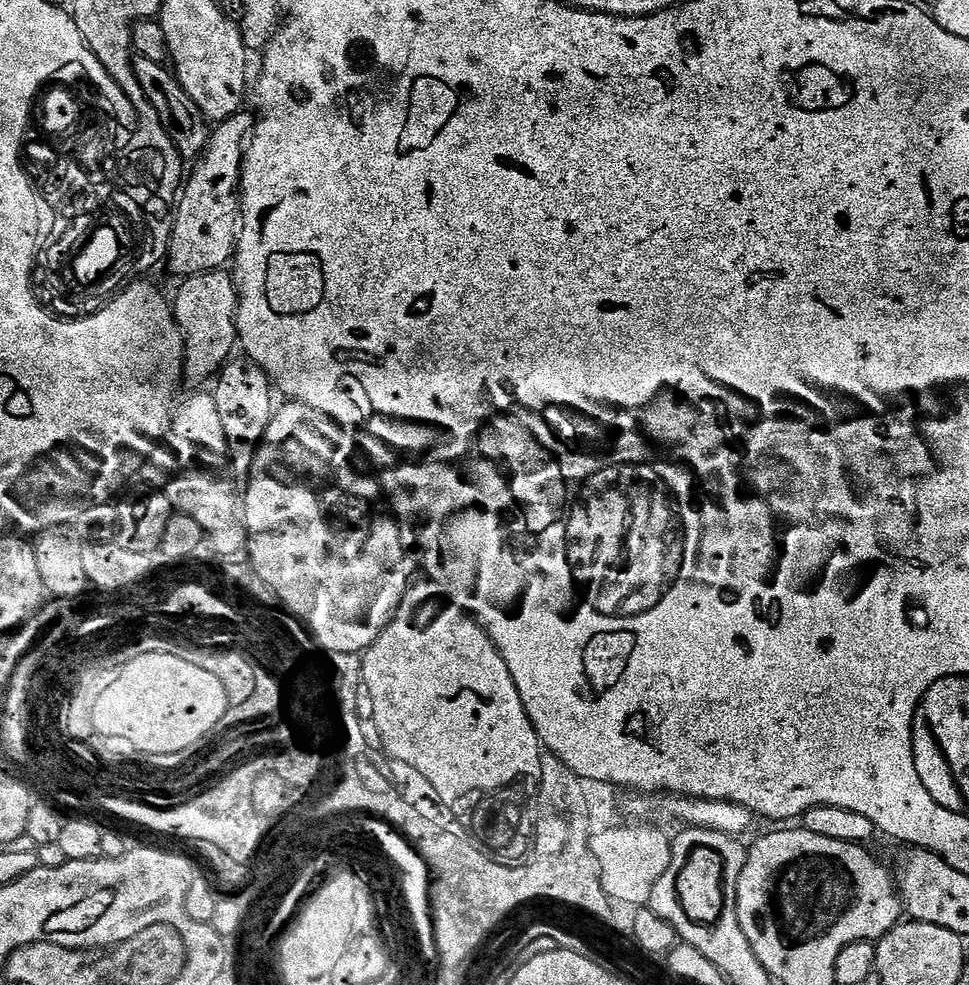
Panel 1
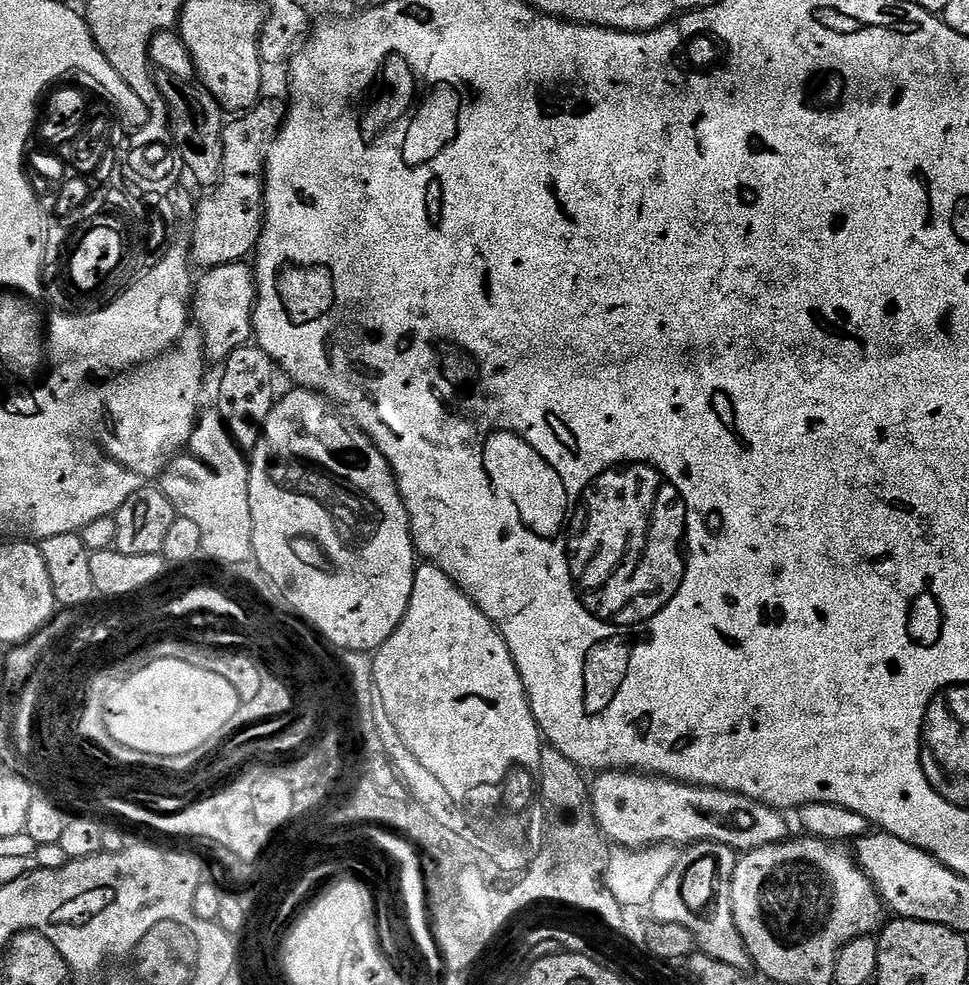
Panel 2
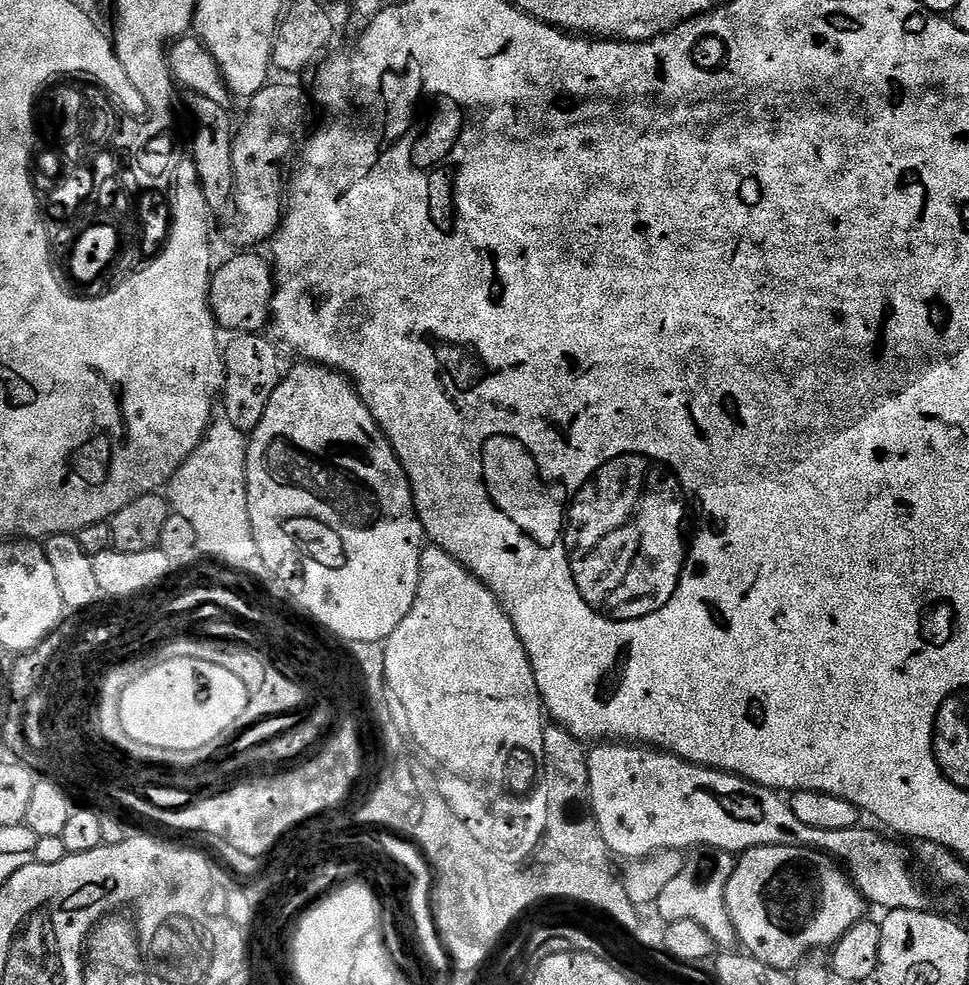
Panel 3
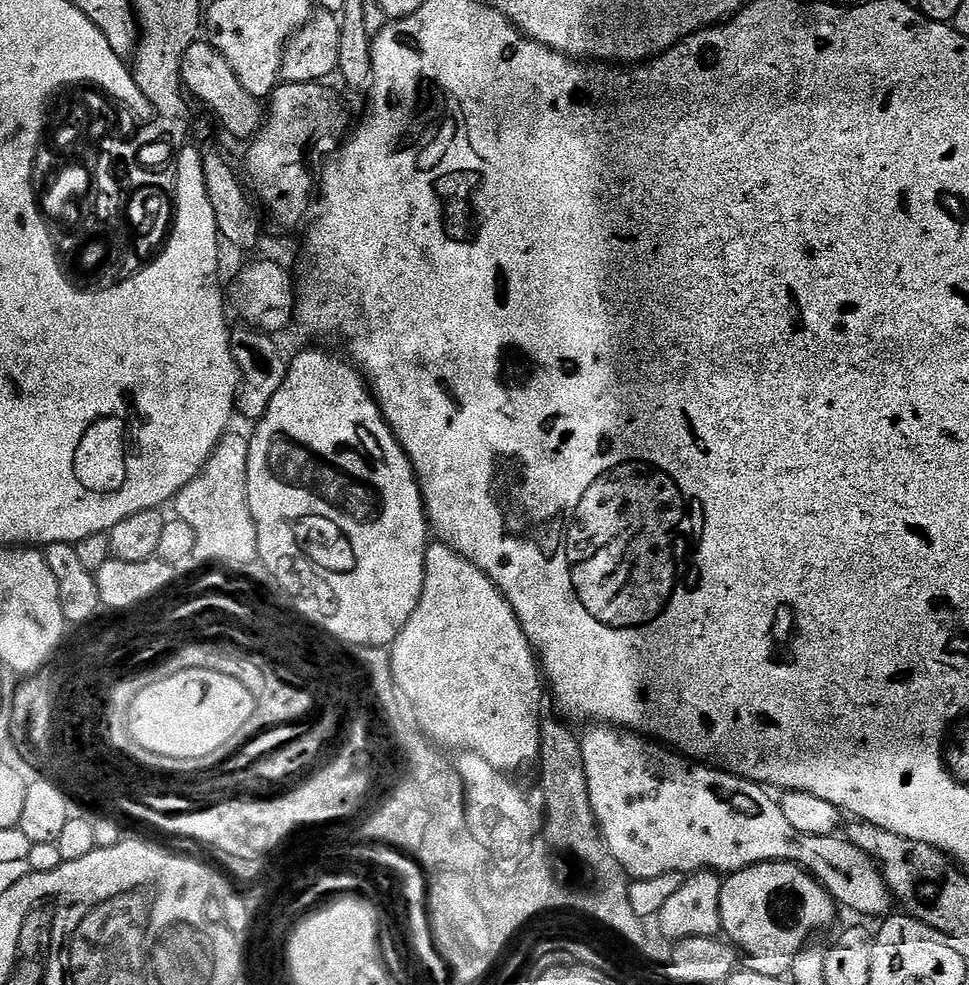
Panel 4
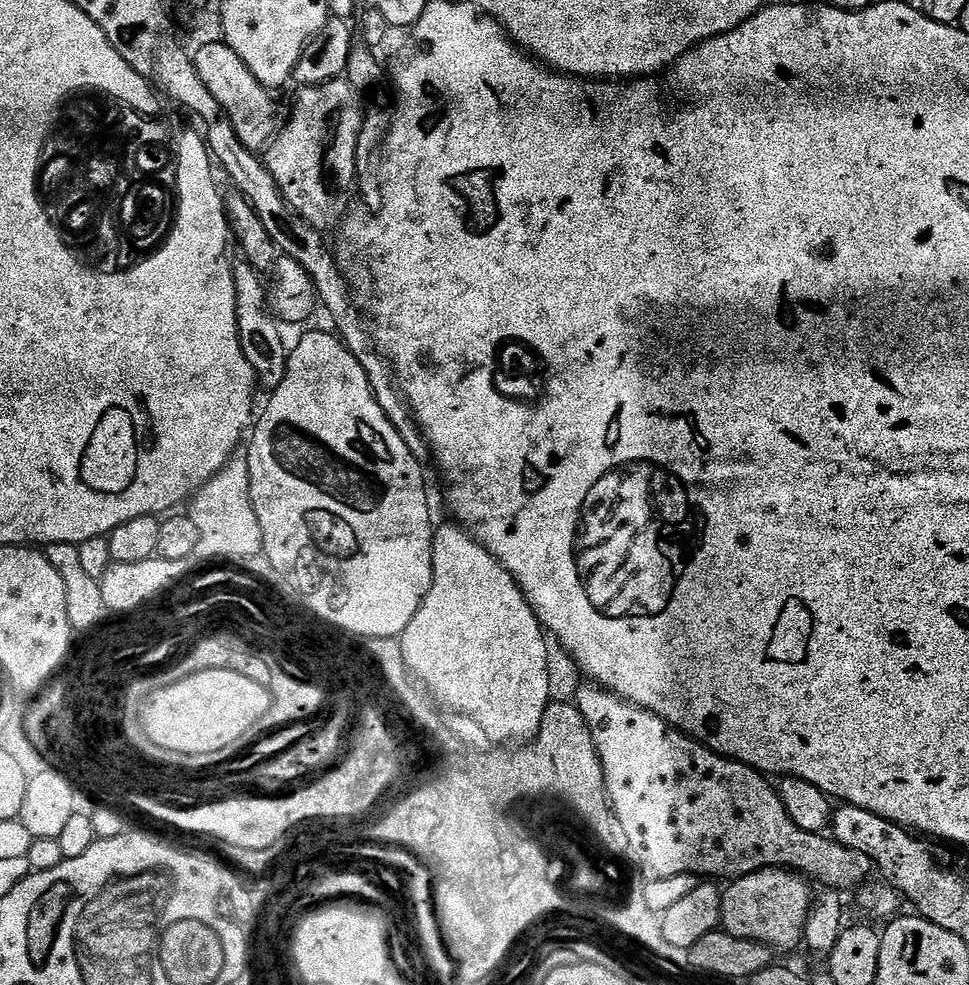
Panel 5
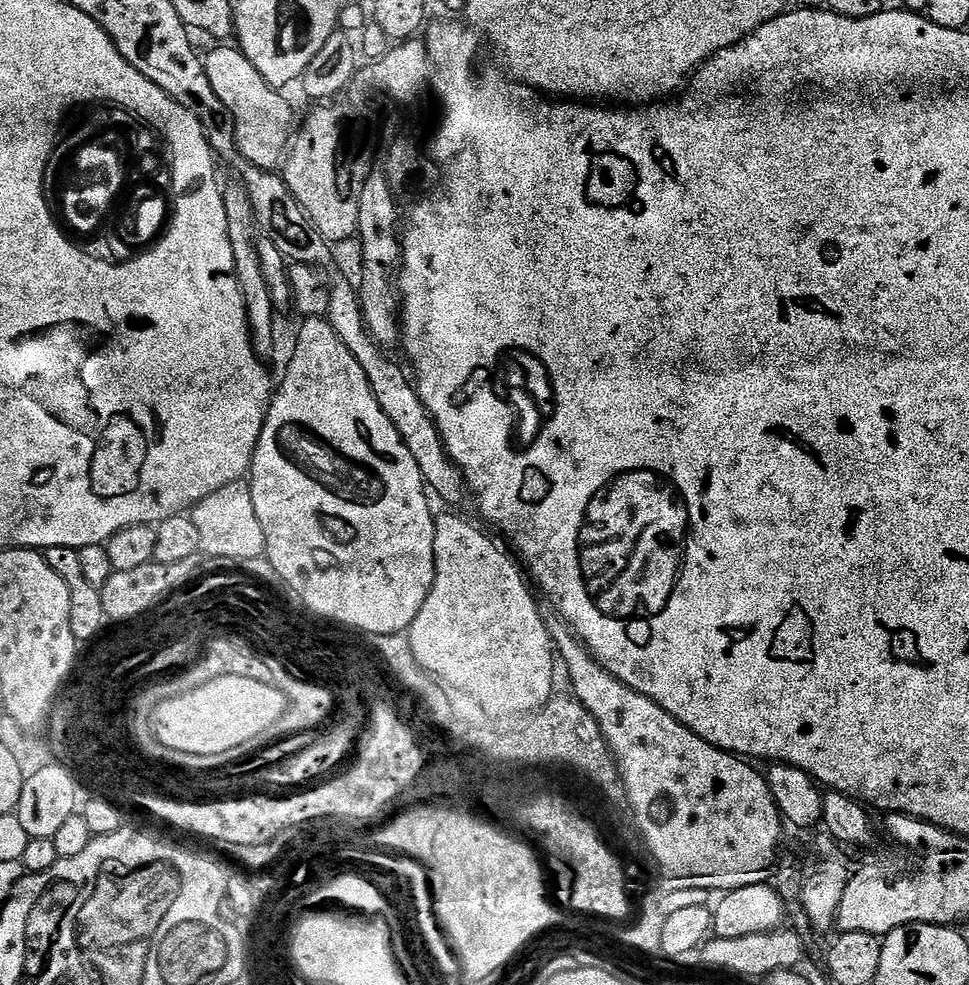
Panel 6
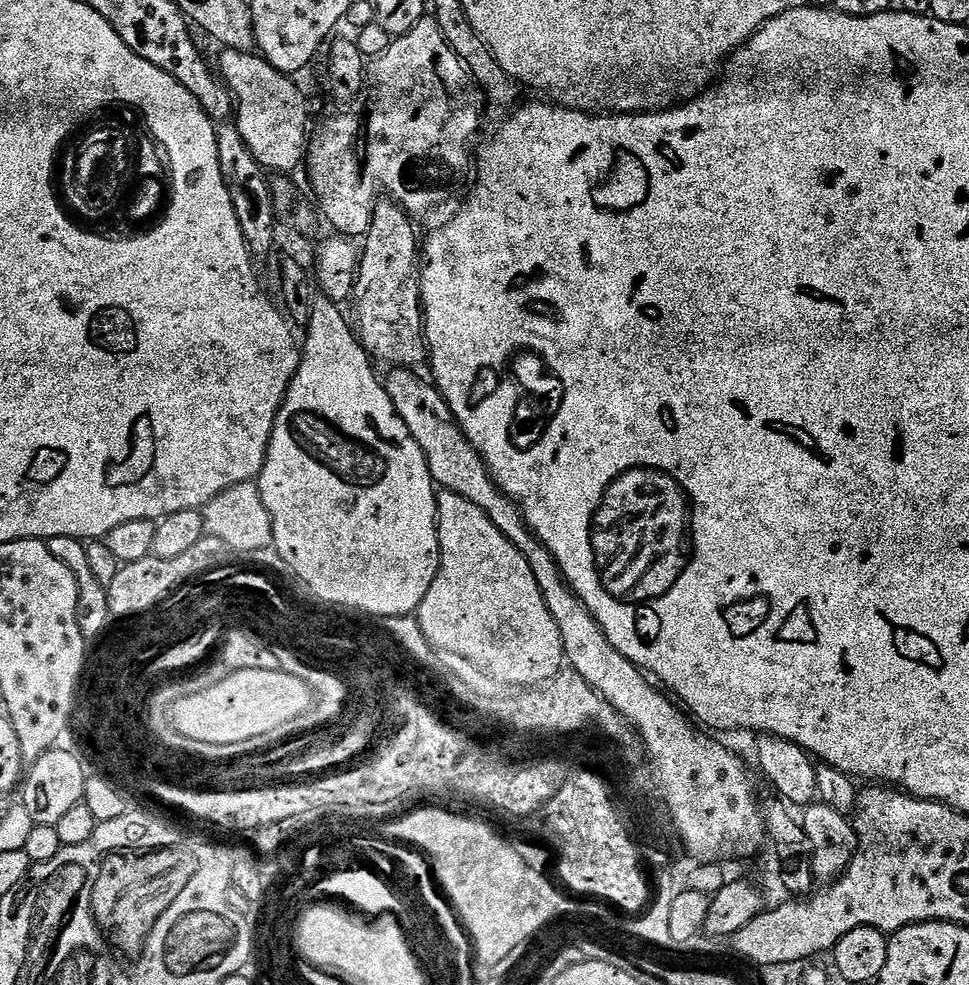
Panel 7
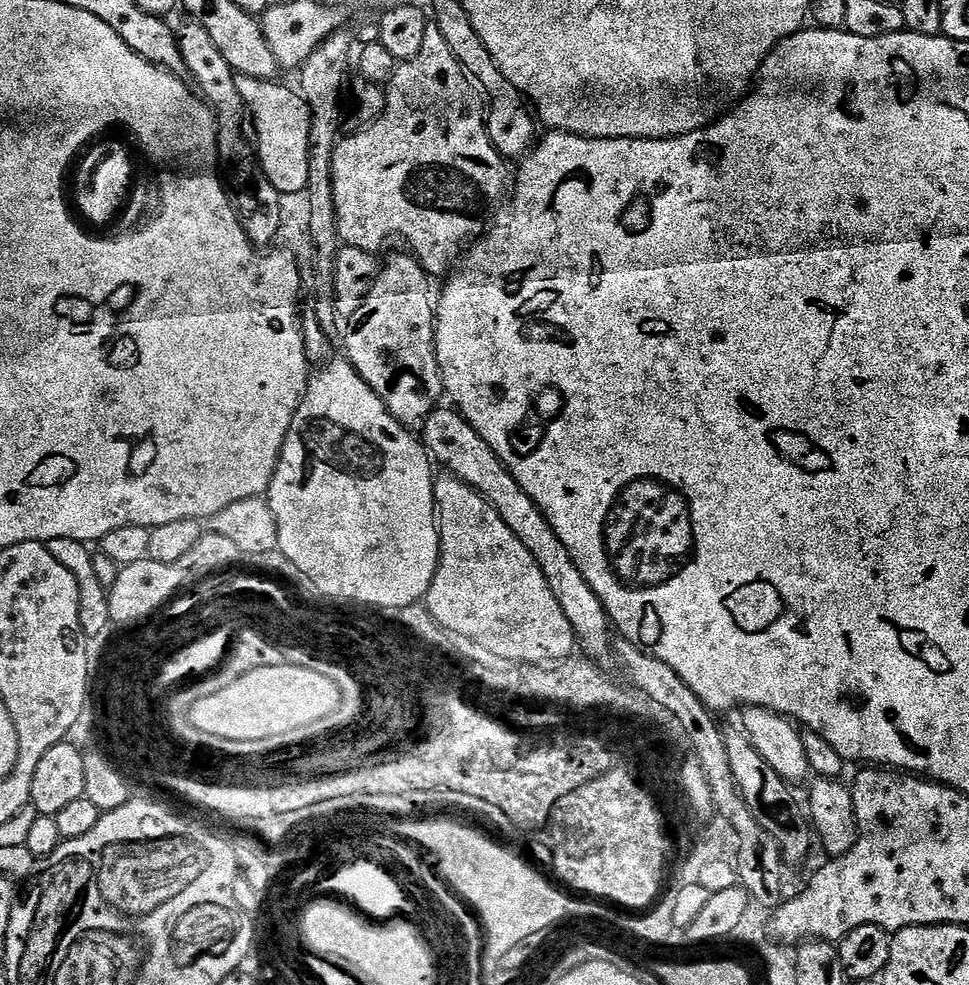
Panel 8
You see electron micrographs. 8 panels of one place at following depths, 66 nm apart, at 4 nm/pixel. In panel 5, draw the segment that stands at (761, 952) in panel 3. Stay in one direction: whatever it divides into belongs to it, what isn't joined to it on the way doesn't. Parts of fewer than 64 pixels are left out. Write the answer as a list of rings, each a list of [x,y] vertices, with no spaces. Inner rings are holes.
[[[769,866],[733,879],[729,883],[732,885],[722,892],[720,919],[723,931],[773,949],[799,945],[814,899],[814,892],[808,889],[807,882],[803,875],[784,866]]]

